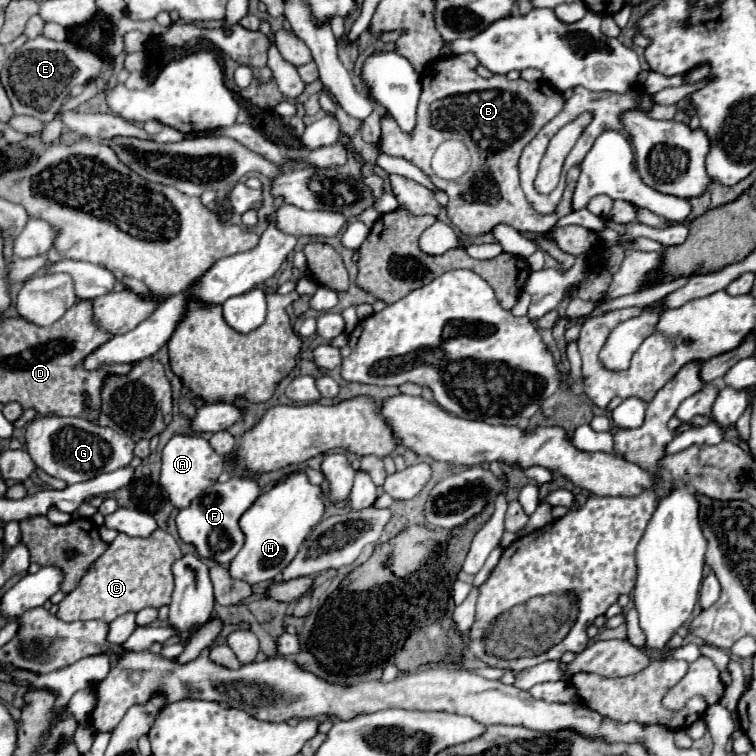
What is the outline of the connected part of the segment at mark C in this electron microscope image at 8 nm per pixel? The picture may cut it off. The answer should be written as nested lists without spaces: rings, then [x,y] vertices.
[[[156,530],[148,538],[130,538],[118,534],[110,544],[108,552],[92,564],[88,576],[80,582],[76,590],[72,590],[58,606],[60,620],[104,620],[112,622],[126,612],[138,612],[146,606],[160,608],[162,604],[170,604],[172,594],[172,560],[180,558],[180,548],[176,540],[164,532]]]

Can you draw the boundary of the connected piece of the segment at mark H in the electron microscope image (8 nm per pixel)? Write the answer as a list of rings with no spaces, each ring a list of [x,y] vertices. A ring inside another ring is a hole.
[[[294,474],[278,482],[270,492],[262,492],[252,508],[248,508],[248,512],[244,512],[240,518],[240,526],[246,534],[246,544],[232,560],[230,576],[248,584],[276,580],[296,556],[312,526],[320,522],[322,514],[322,492],[318,486],[312,486],[304,474]]]

